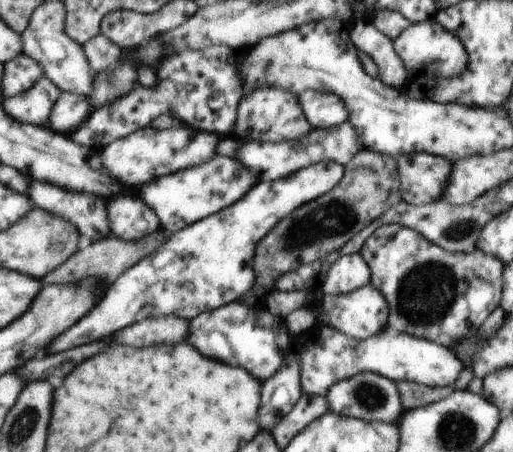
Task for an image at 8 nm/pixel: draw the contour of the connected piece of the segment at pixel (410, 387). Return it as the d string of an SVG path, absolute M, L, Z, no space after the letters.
M399 381L395 383L401 398L404 410L414 410L421 406L428 406L434 402L444 400L453 392L453 386L437 388L425 385L418 385L414 382Z

